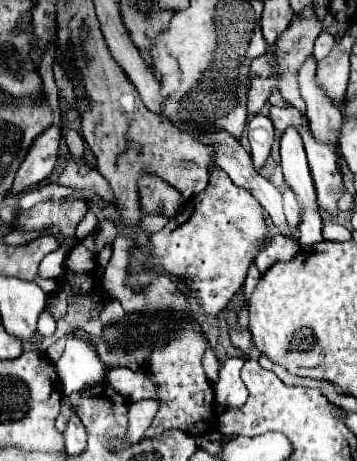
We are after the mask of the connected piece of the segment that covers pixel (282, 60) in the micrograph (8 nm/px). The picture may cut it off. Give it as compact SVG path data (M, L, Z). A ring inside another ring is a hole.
M297 16L293 24L277 38L273 48L269 48L277 58L277 66L273 70L279 76L281 96L303 114L306 114L306 107L299 94L297 72L305 62L305 58L311 54L313 42L319 36L319 32L321 32L321 22L315 16L313 18Z

